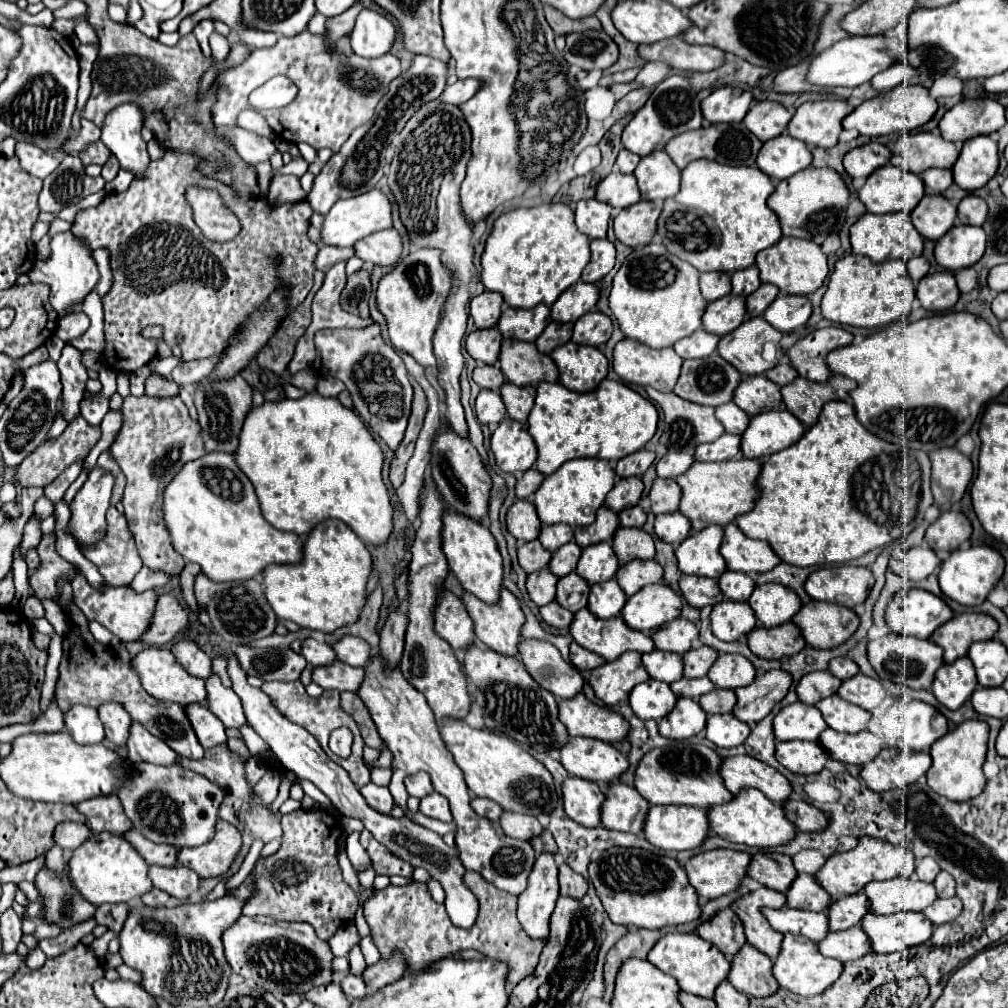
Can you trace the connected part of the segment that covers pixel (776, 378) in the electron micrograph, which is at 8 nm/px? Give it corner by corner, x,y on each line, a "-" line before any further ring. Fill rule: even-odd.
777,364
773,366
769,372
767,372
767,378
771,378
779,388
787,386
789,382
793,382
797,378
797,372
791,368
791,366
783,366
783,364

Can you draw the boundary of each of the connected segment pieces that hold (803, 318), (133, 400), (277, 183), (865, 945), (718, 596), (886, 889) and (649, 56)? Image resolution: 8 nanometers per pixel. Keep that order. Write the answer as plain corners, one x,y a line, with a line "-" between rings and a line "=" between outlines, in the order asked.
779,296
765,310
763,318
779,332
791,332
803,326
811,316
811,302
807,296
=
147,394
139,398
129,396
125,398
121,410
123,426
109,450
127,478
123,506
129,530
137,540
139,556
145,566
177,576
183,570
185,560
179,552
175,552
175,548
169,542
169,534
163,528
161,494
163,486
167,486
171,474
175,474
179,466
199,458
205,452
201,426
197,420
189,416
189,410
179,396
173,398
153,398
=
275,176
271,190
273,202
301,202
307,198
297,176
=
859,926
841,930
841,932
829,932
821,942
817,942
817,948
823,956
829,956
841,962
861,958
871,950
869,938
=
681,576
679,588
683,592
683,598
687,600
689,606
693,608
703,608
707,604
717,604
723,600
723,594
719,590
717,580
713,578
703,578
703,576
=
891,878
883,882
871,882
865,888
869,908
875,914
895,914
895,912
921,912
935,898
933,884
921,882
917,878
=
681,36
659,40
655,44
641,44
639,56
647,62
665,62
669,68
685,72
707,72
723,64
725,52
713,46
693,46

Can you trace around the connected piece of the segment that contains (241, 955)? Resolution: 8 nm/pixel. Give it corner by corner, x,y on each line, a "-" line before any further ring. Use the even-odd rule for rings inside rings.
241,916
231,928
223,932
223,948
225,958
231,966
231,970
239,976
243,976
247,982
255,982
255,986
273,992
273,994
305,994
307,990
331,982
331,950
329,944
321,938
317,938
315,930
305,922
277,922
269,916

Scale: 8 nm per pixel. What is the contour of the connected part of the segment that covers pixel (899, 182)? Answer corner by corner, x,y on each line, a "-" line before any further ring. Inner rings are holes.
885,164
867,178
857,194
871,214
913,212
923,198
923,180
917,174

